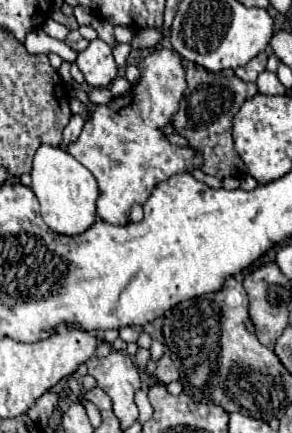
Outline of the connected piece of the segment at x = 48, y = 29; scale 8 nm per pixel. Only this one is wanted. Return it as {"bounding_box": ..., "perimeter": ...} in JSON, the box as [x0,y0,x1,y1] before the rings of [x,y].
{"bounding_box":[41,19,67,41],"perimeter":[[[47,19],[45,23],[43,23],[43,27],[41,27],[49,37],[53,37],[53,39],[61,39],[61,41],[65,41],[65,37],[67,37],[67,27],[63,27],[63,25],[59,25],[59,23],[55,23],[53,19]]]}

